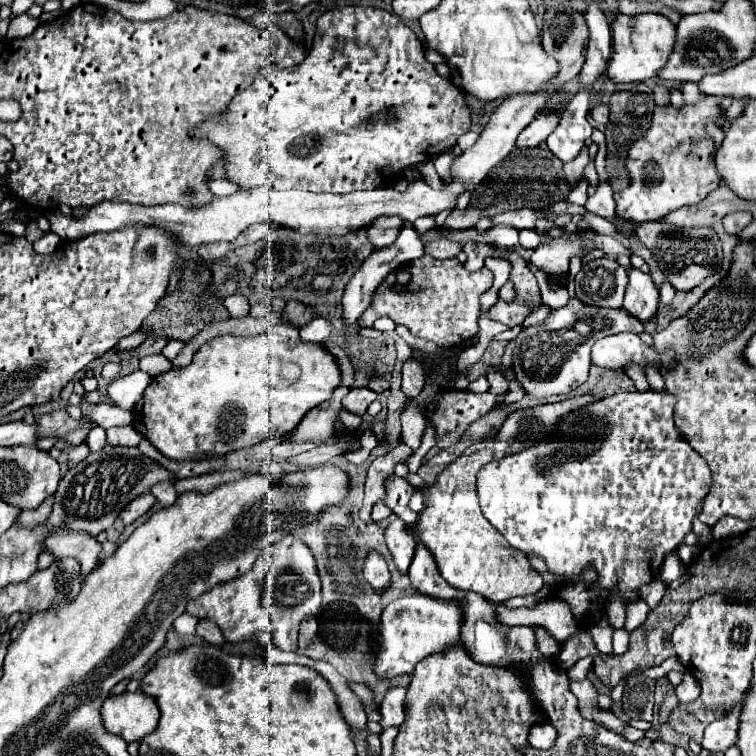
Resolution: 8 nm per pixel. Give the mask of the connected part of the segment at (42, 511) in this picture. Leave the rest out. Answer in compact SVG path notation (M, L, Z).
M55 496L47 498L39 508L35 510L23 510L19 516L17 516L17 524L23 526L23 528L35 528L39 524L43 524L49 514L51 514L51 508L53 508L53 502L55 502Z

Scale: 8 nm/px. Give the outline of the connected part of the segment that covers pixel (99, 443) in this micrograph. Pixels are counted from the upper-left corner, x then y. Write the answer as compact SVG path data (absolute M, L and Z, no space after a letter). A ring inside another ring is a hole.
M101 426L93 428L93 430L89 432L87 444L89 444L89 448L91 448L93 452L99 452L99 450L105 446L105 430L103 430Z

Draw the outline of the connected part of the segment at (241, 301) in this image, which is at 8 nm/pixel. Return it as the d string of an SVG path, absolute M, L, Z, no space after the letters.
M233 294L233 296L225 298L223 304L227 306L227 310L229 310L229 314L231 314L233 318L245 318L245 316L249 314L249 302L247 302L247 298L241 296L241 294Z

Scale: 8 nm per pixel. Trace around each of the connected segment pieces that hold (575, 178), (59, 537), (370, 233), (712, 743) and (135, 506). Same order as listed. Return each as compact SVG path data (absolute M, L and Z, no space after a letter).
M585 146L575 160L571 160L571 162L567 162L567 164L563 166L565 176L569 178L569 184L577 184L577 182L581 180L583 168L587 166L587 162L589 162L589 152L587 152L587 146Z
M57 532L45 538L45 550L51 552L55 558L73 556L81 562L83 574L87 576L99 564L101 544L95 536L87 532Z
M401 216L377 218L377 222L373 222L373 226L369 226L367 230L367 238L373 242L375 248L387 248L395 242L403 226L405 226L405 220Z
M747 692L743 694L743 698L729 710L729 714L725 718L713 720L707 728L705 728L705 736L701 746L711 750L711 752L723 752L727 748L731 748L733 744L737 744L739 740L739 722L741 722L741 708L745 704Z
M141 494L137 498L133 498L133 502L129 502L123 512L119 514L119 518L123 520L125 526L129 526L131 522L135 522L139 516L143 516L151 506L155 504L155 496L153 494Z

